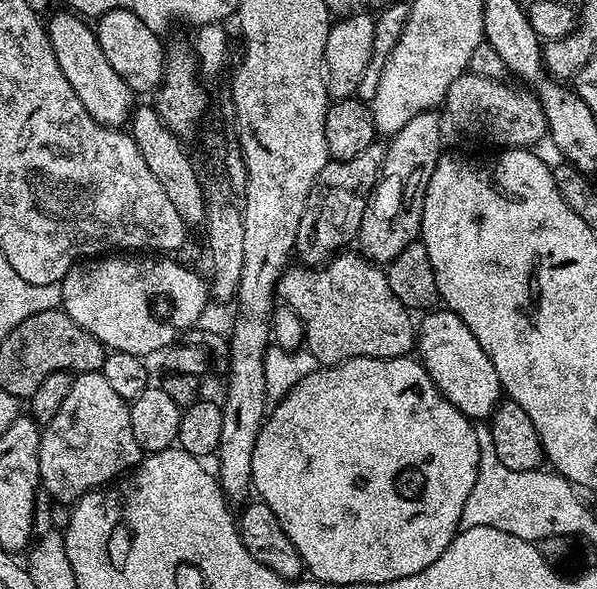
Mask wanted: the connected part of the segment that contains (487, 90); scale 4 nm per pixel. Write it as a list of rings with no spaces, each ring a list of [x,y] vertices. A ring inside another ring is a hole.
[[[465,73],[449,85],[445,108],[451,123],[459,131],[464,131],[471,139],[484,139],[495,149],[522,147],[534,148],[547,135],[545,113],[539,98],[530,90],[502,79],[486,79],[472,73]]]

